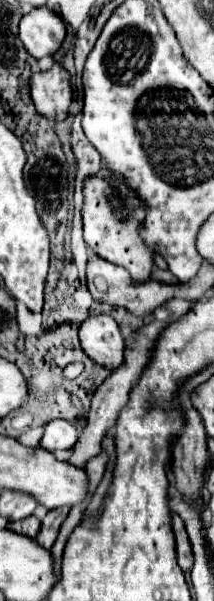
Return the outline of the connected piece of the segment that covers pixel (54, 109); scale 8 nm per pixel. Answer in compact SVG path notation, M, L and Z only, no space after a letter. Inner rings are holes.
M53 65L49 71L35 73L31 77L31 99L35 109L45 119L59 123L69 117L69 105L73 101L73 89L69 73L61 65Z

